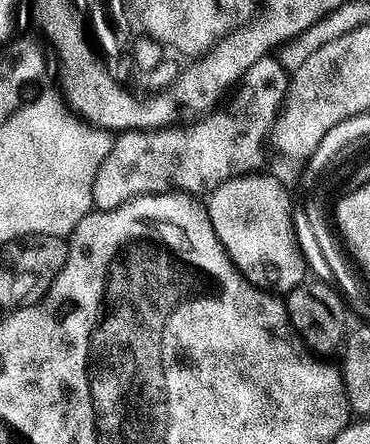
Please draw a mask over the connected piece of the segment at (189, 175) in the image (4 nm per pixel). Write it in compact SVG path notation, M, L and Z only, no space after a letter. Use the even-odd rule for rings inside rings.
M267 56L248 68L229 95L230 103L228 98L225 105L194 120L191 126L175 124L161 130L119 133L112 144L112 152L104 156L104 164L100 164L96 172L96 180L92 180L94 209L115 210L141 194L174 191L206 196L230 178L261 171L262 145L267 145L268 135L283 108L290 79L291 75L278 63L277 57Z

